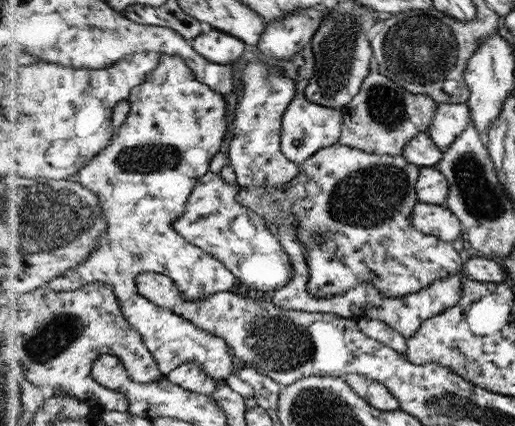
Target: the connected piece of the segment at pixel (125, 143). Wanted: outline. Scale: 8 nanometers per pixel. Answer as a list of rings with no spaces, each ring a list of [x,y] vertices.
[[[163,55],[160,66],[154,70],[149,79],[136,87],[129,100],[132,111],[124,126],[113,137],[113,143],[101,155],[84,166],[76,177],[80,183],[95,191],[100,197],[106,211],[106,219],[110,223],[108,232],[100,238],[99,245],[92,252],[92,257],[68,273],[53,279],[48,284],[55,291],[79,291],[90,283],[104,282],[114,287],[115,295],[123,306],[124,315],[130,323],[144,336],[148,347],[156,356],[156,360],[168,376],[178,367],[186,363],[198,363],[208,375],[214,379],[226,380],[234,373],[237,358],[232,347],[219,335],[201,328],[198,324],[160,304],[152,302],[146,296],[138,294],[138,277],[146,272],[156,272],[169,275],[175,280],[183,301],[187,304],[209,299],[212,295],[224,291],[232,291],[241,284],[239,277],[215,255],[210,255],[204,248],[192,243],[187,236],[182,235],[177,222],[188,211],[188,204],[196,186],[202,178],[211,172],[214,159],[224,147],[228,135],[228,103],[224,94],[215,91],[198,79],[198,75],[179,56]]]

